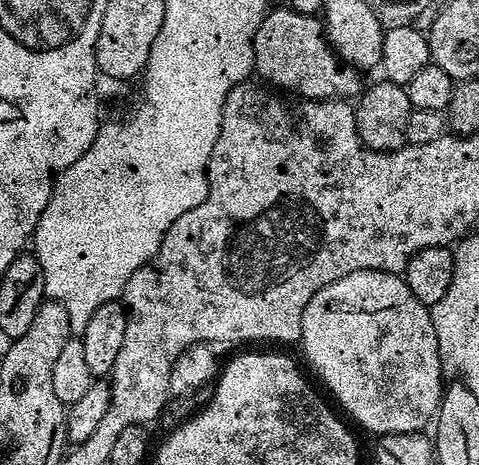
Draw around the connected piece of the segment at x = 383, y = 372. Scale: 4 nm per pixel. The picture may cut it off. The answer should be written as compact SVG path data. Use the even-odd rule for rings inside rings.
M355 271L318 289L302 313L298 343L304 346L304 355L316 370L317 377L340 402L339 410L353 424L356 422L358 426L373 431L373 436L423 432L424 426L427 423L429 426L430 420L440 409L446 372L440 362L432 312L428 305L414 297L399 274L390 271Z

